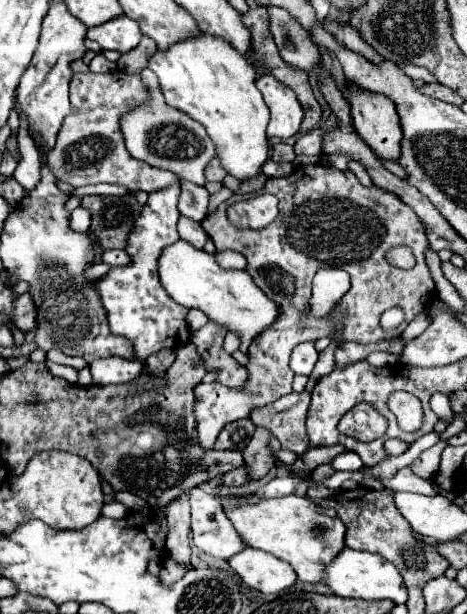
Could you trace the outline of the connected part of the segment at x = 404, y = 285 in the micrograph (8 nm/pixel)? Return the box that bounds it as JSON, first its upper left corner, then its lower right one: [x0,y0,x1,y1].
[195,164,435,452]

